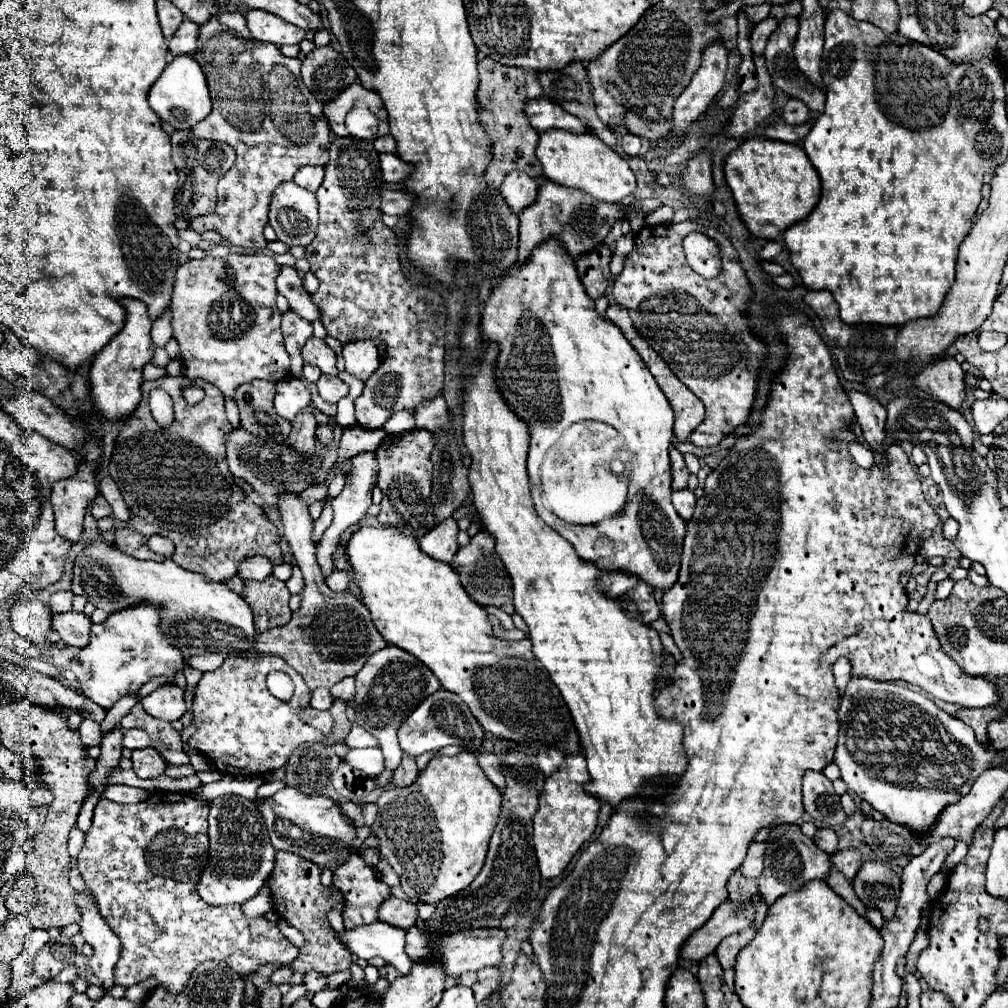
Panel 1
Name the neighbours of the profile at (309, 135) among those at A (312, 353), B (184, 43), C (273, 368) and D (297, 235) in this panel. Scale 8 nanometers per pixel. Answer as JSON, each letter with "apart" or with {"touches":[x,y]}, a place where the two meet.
{"A":"apart","B":{"touches":[198,39]},"C":{"touches":[254,250]},"D":{"touches":[271,197]}}

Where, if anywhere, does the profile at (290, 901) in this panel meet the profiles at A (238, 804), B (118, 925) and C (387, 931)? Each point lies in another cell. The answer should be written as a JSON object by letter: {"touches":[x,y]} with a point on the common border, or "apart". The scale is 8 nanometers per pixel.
{"A":{"touches":[273,865]},"B":{"touches":[295,957]},"C":{"touches":[343,943]}}

